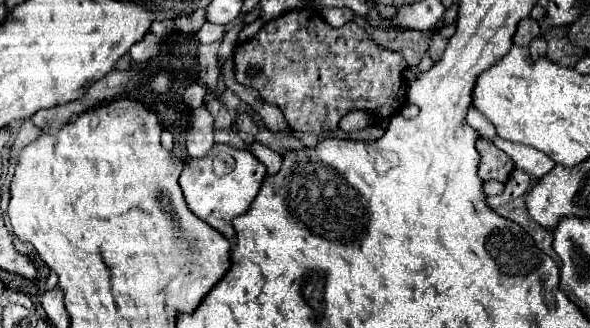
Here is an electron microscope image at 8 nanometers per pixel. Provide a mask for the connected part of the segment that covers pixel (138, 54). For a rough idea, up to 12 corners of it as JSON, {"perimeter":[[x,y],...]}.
{"perimeter":[[147,34],[131,48],[135,62],[147,62],[159,52],[159,38]]}

